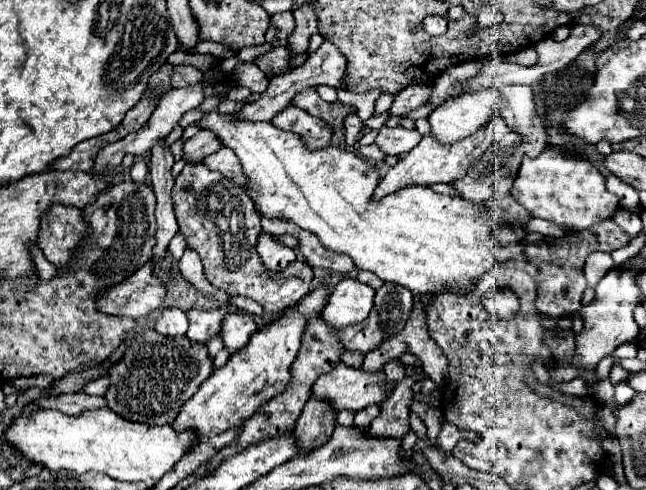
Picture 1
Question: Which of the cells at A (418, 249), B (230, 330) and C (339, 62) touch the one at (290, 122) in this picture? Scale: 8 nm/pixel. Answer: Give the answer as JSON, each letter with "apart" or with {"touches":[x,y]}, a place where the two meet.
{"A":{"touches":[299,136]},"B":"apart","C":{"touches":[280,112]}}

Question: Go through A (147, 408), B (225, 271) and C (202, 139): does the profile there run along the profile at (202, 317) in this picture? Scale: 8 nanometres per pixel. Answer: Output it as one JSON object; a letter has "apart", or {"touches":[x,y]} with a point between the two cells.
{"A":{"touches":[194,340]},"B":"apart","C":"apart"}

